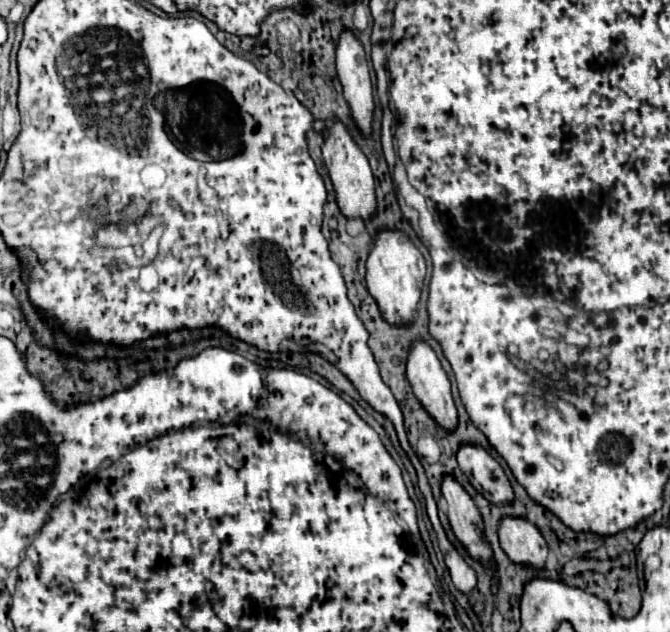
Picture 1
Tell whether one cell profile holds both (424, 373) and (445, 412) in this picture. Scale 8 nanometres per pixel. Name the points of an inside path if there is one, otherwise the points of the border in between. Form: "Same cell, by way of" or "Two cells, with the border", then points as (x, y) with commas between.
Same cell, by way of (436, 394)

